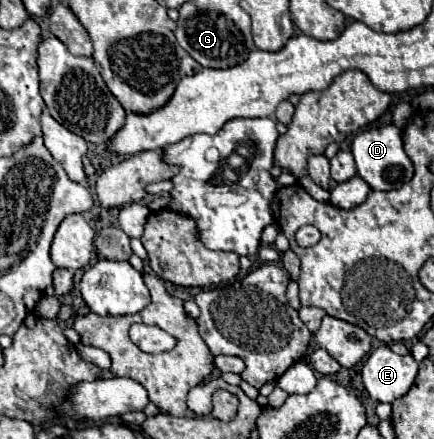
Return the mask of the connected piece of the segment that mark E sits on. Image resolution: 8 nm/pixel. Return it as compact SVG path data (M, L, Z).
M379 346L363 364L363 384L377 402L393 402L409 392L417 376L417 362L411 354L399 356L389 346Z

